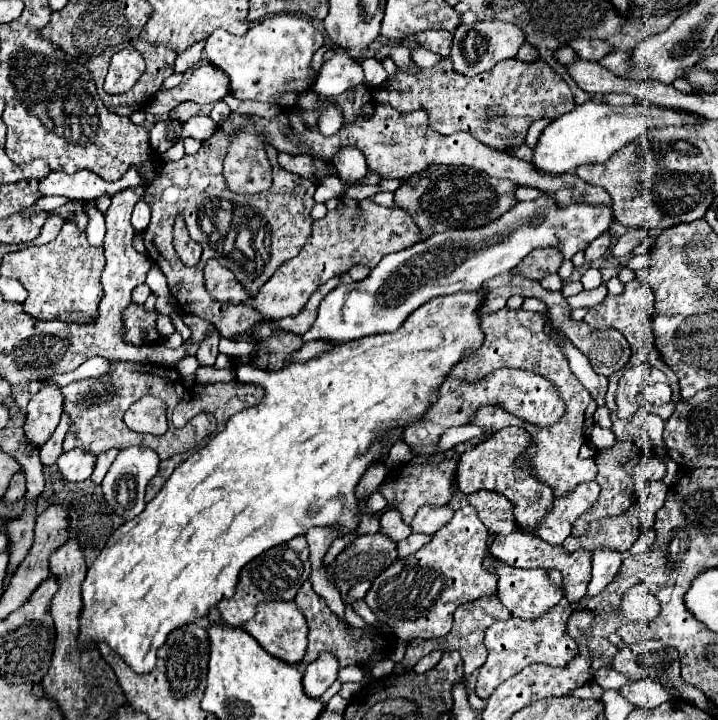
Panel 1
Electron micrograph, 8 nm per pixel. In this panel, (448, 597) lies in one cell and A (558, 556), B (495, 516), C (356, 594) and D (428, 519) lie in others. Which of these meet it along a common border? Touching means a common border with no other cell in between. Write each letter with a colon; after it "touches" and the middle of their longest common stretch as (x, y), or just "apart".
A: touches (488, 544)
B: touches (480, 518)
C: touches (368, 590)
D: touches (445, 523)

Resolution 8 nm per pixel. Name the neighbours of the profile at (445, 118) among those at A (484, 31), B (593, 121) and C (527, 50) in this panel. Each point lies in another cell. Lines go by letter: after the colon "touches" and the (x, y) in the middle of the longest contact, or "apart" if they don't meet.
A: touches (477, 73)
B: touches (564, 114)
C: touches (526, 61)

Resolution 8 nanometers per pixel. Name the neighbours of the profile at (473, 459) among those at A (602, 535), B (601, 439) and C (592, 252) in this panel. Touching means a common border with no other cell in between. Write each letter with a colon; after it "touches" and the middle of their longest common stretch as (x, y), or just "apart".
A: apart
B: apart
C: apart

